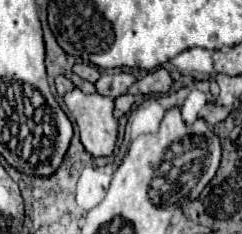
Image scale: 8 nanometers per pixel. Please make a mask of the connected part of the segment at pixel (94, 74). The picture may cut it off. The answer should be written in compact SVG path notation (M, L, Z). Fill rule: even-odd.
M74 64L72 72L78 74L80 78L84 78L84 80L90 80L90 82L96 82L98 76L100 76L100 70L92 64Z

